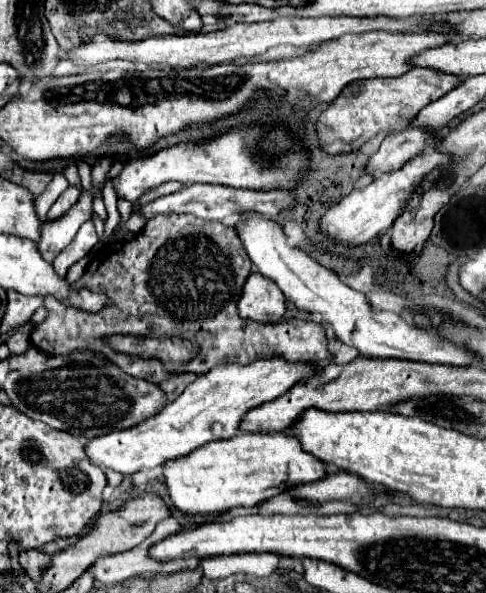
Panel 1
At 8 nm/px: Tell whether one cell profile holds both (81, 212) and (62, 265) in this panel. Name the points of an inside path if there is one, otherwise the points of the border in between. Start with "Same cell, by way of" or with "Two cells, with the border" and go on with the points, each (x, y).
Two cells, with the border (52, 262), (75, 238), (81, 225), (84, 225), (85, 221), (92, 219)

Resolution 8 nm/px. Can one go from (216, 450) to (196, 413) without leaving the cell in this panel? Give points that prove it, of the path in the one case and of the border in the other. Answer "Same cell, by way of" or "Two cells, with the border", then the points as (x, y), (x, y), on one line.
Two cells, with the border (164, 466), (167, 461), (186, 457), (195, 449), (200, 449), (211, 441), (230, 439), (239, 431)

